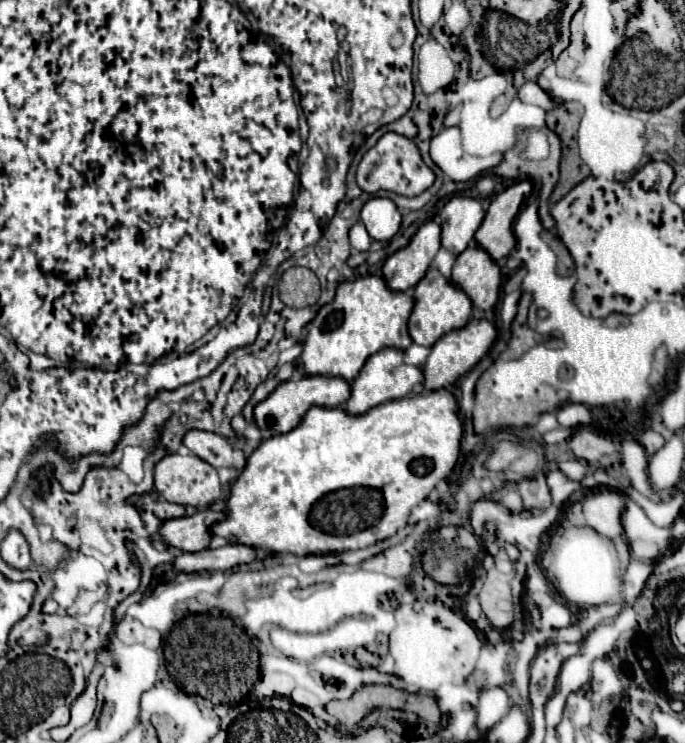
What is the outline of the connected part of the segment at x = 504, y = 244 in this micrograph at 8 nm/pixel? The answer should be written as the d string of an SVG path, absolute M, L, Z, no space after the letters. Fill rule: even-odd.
M529 180L517 182L503 190L487 208L487 216L481 222L475 240L483 246L493 260L507 256L515 246L513 236L513 220L525 200L533 192L533 184Z

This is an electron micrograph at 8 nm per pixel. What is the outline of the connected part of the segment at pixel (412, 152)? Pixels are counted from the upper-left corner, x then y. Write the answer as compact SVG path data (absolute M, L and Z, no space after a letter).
M387 132L379 138L379 142L363 156L359 168L357 168L357 184L363 192L377 192L377 190L389 190L397 192L401 196L419 196L425 192L435 180L435 174L425 166L417 146L395 132Z

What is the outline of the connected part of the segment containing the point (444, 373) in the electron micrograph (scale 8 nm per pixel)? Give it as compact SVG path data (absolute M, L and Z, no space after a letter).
M471 318L463 328L447 332L431 348L431 354L423 366L423 374L425 374L423 386L427 390L449 388L459 376L469 372L489 352L495 338L497 338L497 326L487 318Z

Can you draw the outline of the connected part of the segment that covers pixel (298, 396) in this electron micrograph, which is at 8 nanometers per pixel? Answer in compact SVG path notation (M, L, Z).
M301 376L297 380L281 382L267 400L259 402L259 406L255 406L255 422L259 428L263 428L263 426L273 428L275 426L277 432L289 432L303 420L303 416L307 414L307 410L311 406L339 406L341 408L347 404L349 396L351 396L351 384L345 378Z

